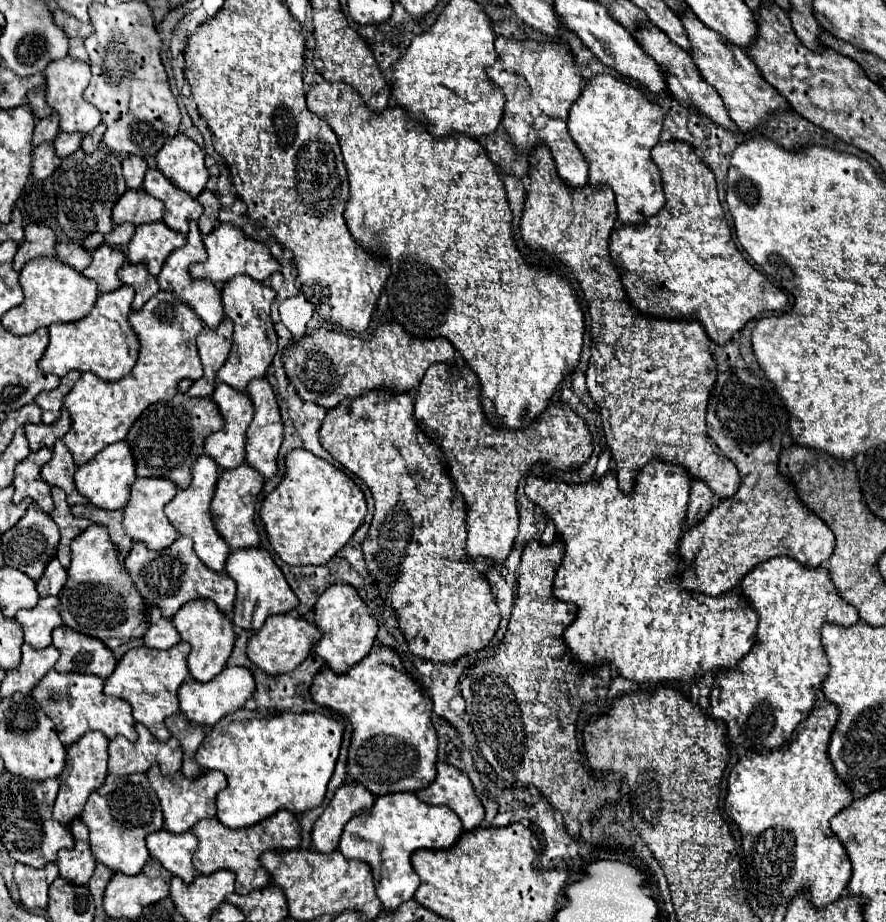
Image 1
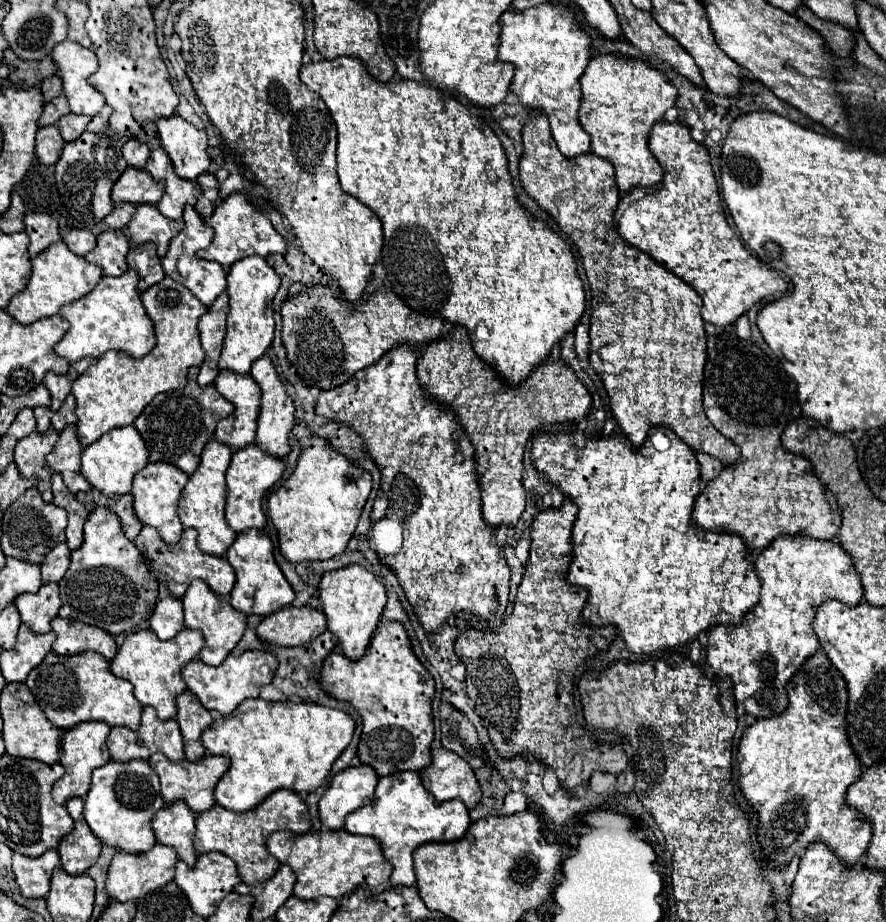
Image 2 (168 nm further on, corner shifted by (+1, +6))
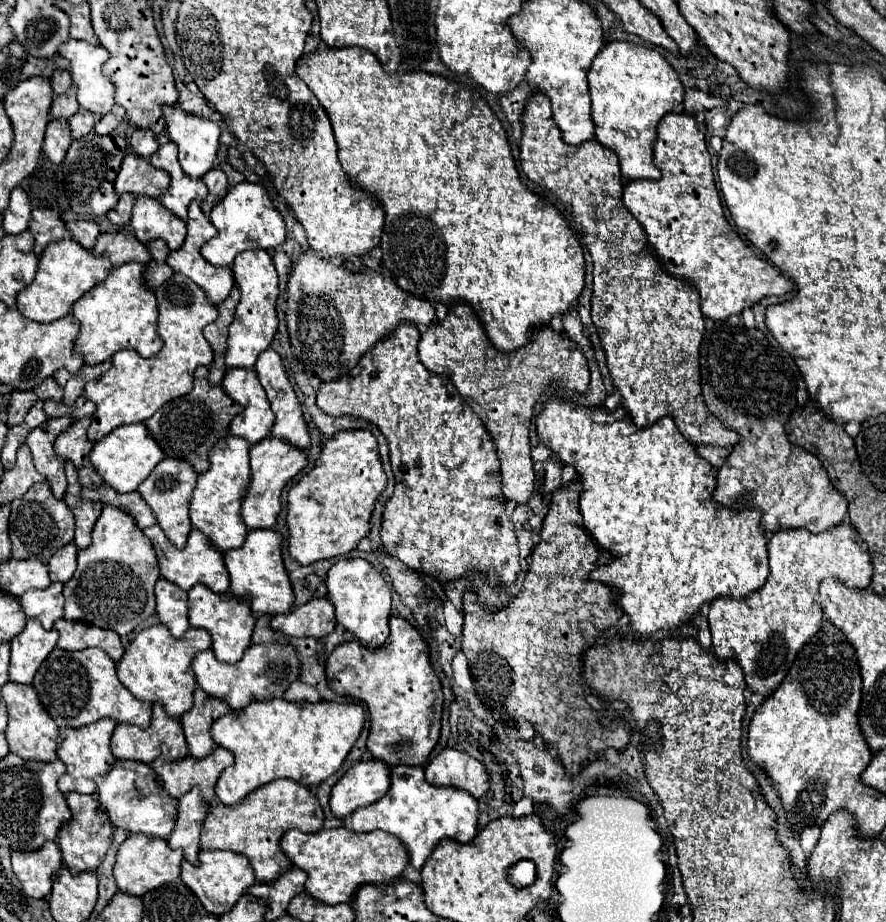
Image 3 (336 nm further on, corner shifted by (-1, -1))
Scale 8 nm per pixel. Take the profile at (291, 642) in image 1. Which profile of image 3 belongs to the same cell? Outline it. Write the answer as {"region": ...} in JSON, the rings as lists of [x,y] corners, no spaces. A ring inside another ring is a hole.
{"region":[[[314,597],[284,615],[274,615],[270,625],[288,637],[324,637],[336,627],[334,605],[328,597]]]}

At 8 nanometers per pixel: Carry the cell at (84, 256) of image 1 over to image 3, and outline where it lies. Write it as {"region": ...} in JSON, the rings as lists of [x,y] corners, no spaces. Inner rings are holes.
{"region":[[[76,219],[76,221],[70,221],[66,224],[67,229],[72,231],[72,237],[86,249],[92,249],[94,243],[96,243],[96,237],[100,233],[98,229],[98,223],[92,221],[92,219]]]}

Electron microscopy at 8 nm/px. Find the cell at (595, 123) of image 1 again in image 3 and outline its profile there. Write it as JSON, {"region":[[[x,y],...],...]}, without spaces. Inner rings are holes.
{"region":[[[612,41],[594,57],[588,83],[596,141],[616,151],[626,179],[660,179],[662,173],[652,161],[656,127],[660,119],[674,111],[684,99],[684,87],[674,67],[650,47]]]}

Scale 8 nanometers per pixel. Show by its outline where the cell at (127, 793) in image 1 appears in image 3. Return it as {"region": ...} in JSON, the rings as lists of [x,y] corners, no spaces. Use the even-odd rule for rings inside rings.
{"region":[[[118,759],[112,767],[112,771],[100,779],[98,783],[98,801],[100,807],[108,813],[114,827],[122,827],[130,833],[144,833],[150,837],[168,839],[168,835],[174,829],[176,813],[178,813],[178,801],[168,795],[158,781],[156,771],[148,763],[132,761],[132,759]]]}

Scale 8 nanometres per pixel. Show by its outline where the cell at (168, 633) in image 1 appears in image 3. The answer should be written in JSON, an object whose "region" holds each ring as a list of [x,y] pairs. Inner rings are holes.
{"region":[[[164,577],[158,579],[156,583],[156,611],[158,611],[158,621],[168,625],[170,633],[174,637],[182,637],[190,623],[188,623],[188,593]]]}

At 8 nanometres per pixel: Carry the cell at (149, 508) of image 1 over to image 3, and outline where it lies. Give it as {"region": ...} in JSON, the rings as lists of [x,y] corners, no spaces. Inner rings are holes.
{"region":[[[166,457],[166,459],[162,459],[162,463],[158,463],[154,467],[154,471],[148,475],[148,479],[138,487],[138,493],[142,495],[142,499],[156,513],[158,525],[164,529],[166,537],[176,547],[184,547],[186,545],[188,533],[192,529],[190,515],[188,515],[188,505],[190,505],[190,499],[192,499],[192,491],[196,487],[196,479],[198,479],[198,473],[194,471],[194,467],[190,467],[188,461]]]}

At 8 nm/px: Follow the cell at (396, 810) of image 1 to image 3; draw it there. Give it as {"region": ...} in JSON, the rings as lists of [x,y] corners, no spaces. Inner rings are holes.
{"region":[[[398,765],[392,767],[390,791],[376,803],[356,809],[350,815],[350,827],[358,833],[380,829],[400,837],[408,849],[412,867],[420,869],[438,841],[454,839],[466,843],[476,837],[478,801],[464,789],[430,785],[424,777],[424,767]]]}

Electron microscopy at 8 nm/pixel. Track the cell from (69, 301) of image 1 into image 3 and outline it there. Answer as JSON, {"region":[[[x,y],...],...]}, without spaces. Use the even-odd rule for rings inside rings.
{"region":[[[60,239],[52,241],[44,253],[40,255],[36,279],[32,285],[24,287],[18,293],[18,311],[24,313],[28,319],[38,323],[50,323],[54,319],[60,319],[70,313],[72,305],[86,293],[90,287],[98,285],[106,279],[110,271],[110,261],[106,255],[94,255],[92,251],[86,251],[78,241]]]}

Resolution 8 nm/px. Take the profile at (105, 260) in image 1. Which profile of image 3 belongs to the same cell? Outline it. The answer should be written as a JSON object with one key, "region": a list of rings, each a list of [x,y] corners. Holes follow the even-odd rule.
{"region":[[[122,229],[118,233],[100,233],[94,245],[94,255],[108,255],[114,267],[128,261],[146,265],[150,259],[148,247],[140,243],[128,229]]]}

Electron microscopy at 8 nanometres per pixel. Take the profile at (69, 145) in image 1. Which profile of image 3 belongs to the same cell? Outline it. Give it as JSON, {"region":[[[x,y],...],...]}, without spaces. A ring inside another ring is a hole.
{"region":[[[78,109],[76,115],[70,117],[72,137],[74,137],[74,139],[82,139],[84,135],[88,135],[88,133],[94,129],[94,125],[96,125],[96,121],[98,121],[100,117],[102,117],[102,115],[98,115],[98,113],[92,113],[92,111],[86,111],[86,109]]]}

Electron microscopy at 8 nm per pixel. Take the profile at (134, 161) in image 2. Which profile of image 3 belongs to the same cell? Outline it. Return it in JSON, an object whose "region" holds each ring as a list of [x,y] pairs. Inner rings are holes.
{"region":[[[134,129],[130,139],[130,151],[140,157],[150,157],[158,149],[158,137],[148,129]]]}

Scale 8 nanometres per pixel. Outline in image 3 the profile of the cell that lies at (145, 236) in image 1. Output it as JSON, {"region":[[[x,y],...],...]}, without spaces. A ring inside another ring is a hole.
{"region":[[[136,197],[132,209],[132,229],[140,243],[150,243],[152,239],[164,239],[170,251],[180,249],[186,239],[186,223],[164,209],[160,199]]]}

